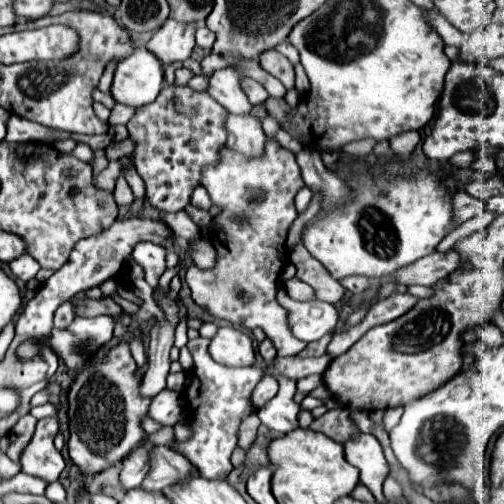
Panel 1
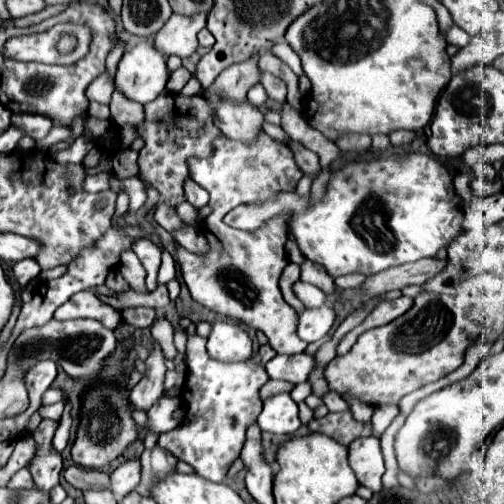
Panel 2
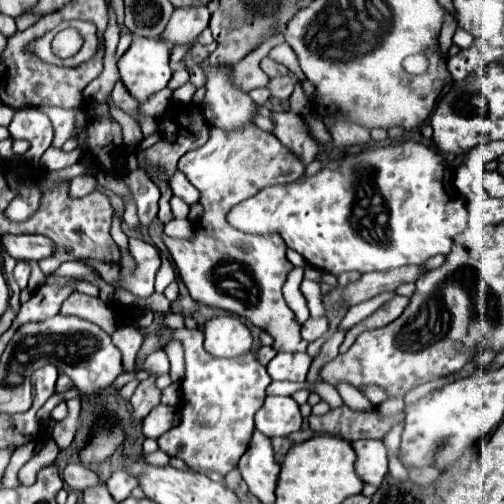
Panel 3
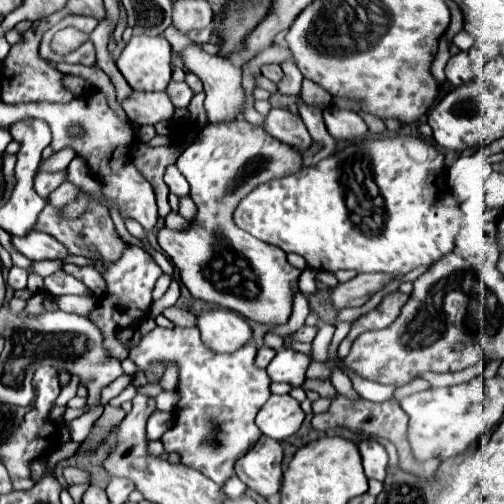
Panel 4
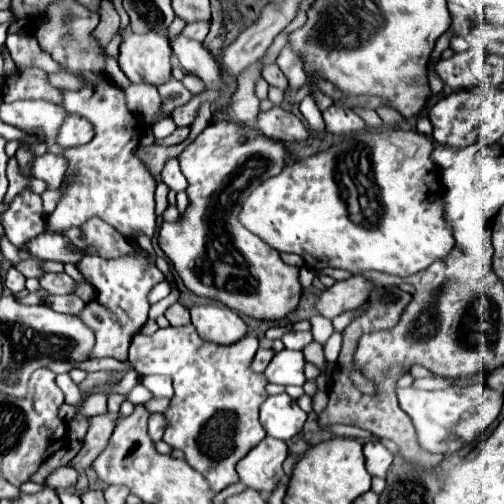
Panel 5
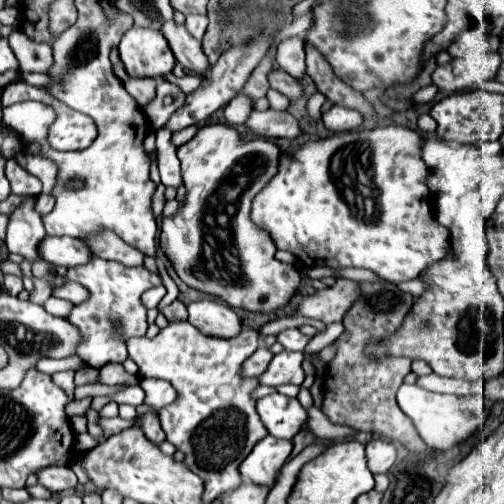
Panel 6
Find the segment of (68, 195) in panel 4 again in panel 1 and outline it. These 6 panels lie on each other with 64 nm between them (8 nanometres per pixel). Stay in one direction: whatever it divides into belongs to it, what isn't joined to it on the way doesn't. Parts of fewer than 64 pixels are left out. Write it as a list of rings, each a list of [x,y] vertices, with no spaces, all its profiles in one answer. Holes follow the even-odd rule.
[[[114,160],[114,162],[110,162],[98,176],[92,178],[92,184],[94,184],[98,190],[108,190],[108,192],[112,192],[118,174],[120,174],[120,162]]]

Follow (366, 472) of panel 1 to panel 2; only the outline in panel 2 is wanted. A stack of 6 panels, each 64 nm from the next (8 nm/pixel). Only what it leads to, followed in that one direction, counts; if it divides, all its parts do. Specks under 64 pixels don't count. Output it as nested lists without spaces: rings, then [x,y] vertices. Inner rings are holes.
[[[376,436],[358,438],[348,446],[350,468],[354,470],[358,482],[372,492],[380,492],[382,474],[384,474],[384,458],[380,440]]]

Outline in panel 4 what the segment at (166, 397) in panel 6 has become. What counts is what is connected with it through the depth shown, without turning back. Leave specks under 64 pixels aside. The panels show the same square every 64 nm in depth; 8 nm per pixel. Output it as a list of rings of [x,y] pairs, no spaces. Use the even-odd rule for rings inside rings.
[[[168,368],[162,378],[156,378],[156,380],[150,380],[152,384],[160,384],[164,392],[172,392],[176,388],[176,382],[178,382],[178,372],[174,368]]]

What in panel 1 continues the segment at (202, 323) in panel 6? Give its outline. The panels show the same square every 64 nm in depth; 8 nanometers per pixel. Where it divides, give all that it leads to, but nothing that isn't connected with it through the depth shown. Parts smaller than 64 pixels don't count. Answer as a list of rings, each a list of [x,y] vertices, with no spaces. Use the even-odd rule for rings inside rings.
[[[220,326],[216,336],[210,340],[208,350],[210,350],[210,356],[224,366],[254,364],[252,338],[234,326]]]

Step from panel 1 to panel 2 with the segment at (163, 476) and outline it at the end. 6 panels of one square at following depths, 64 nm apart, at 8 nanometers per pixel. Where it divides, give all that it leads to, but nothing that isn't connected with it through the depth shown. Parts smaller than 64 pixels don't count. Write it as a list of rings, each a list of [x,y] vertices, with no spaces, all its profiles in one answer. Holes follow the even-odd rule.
[[[160,446],[152,448],[152,450],[144,450],[144,454],[140,456],[140,464],[142,464],[142,482],[140,486],[136,488],[136,492],[140,496],[148,496],[150,494],[150,484],[152,480],[158,480],[170,472],[174,472],[174,466],[176,466],[176,458],[162,450]]]

